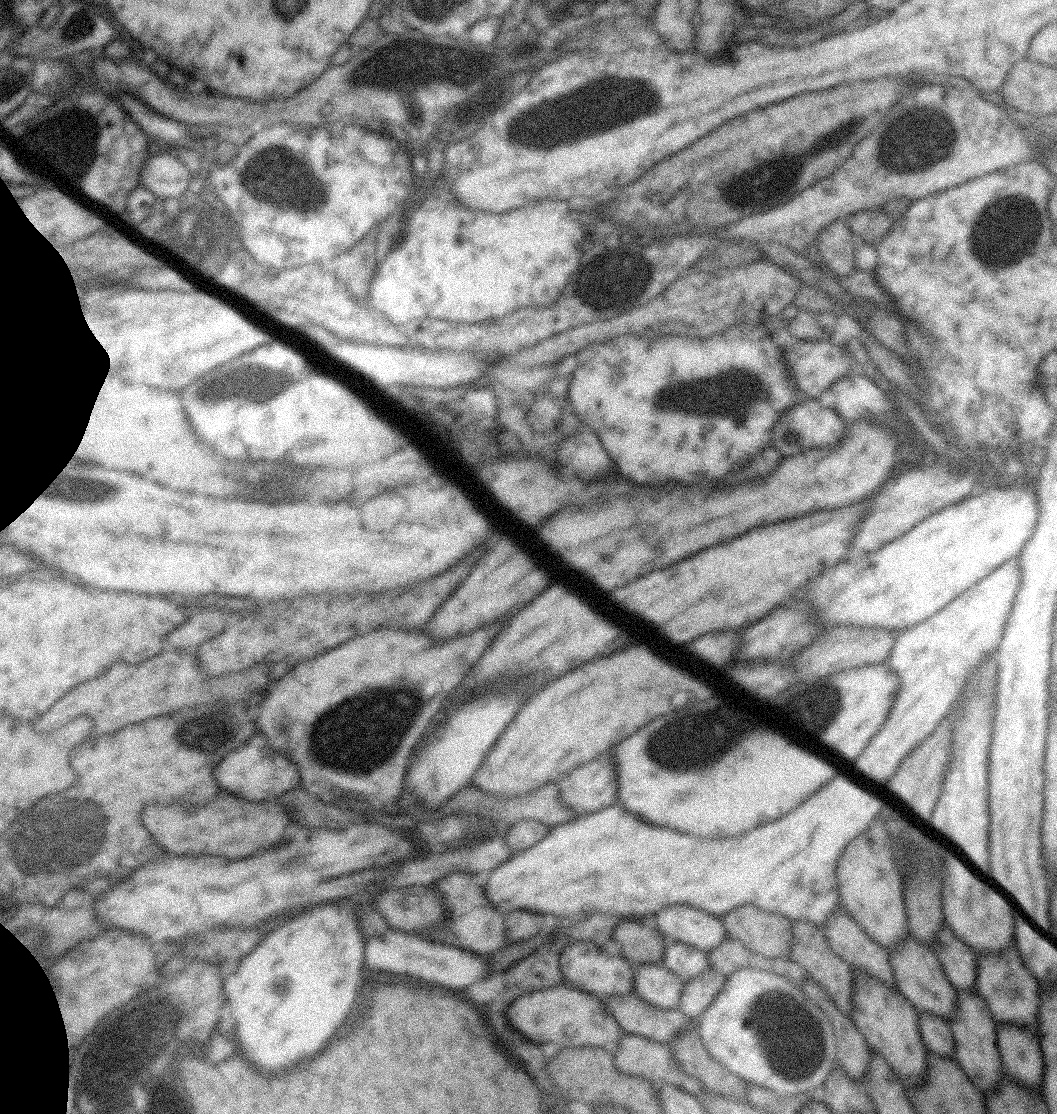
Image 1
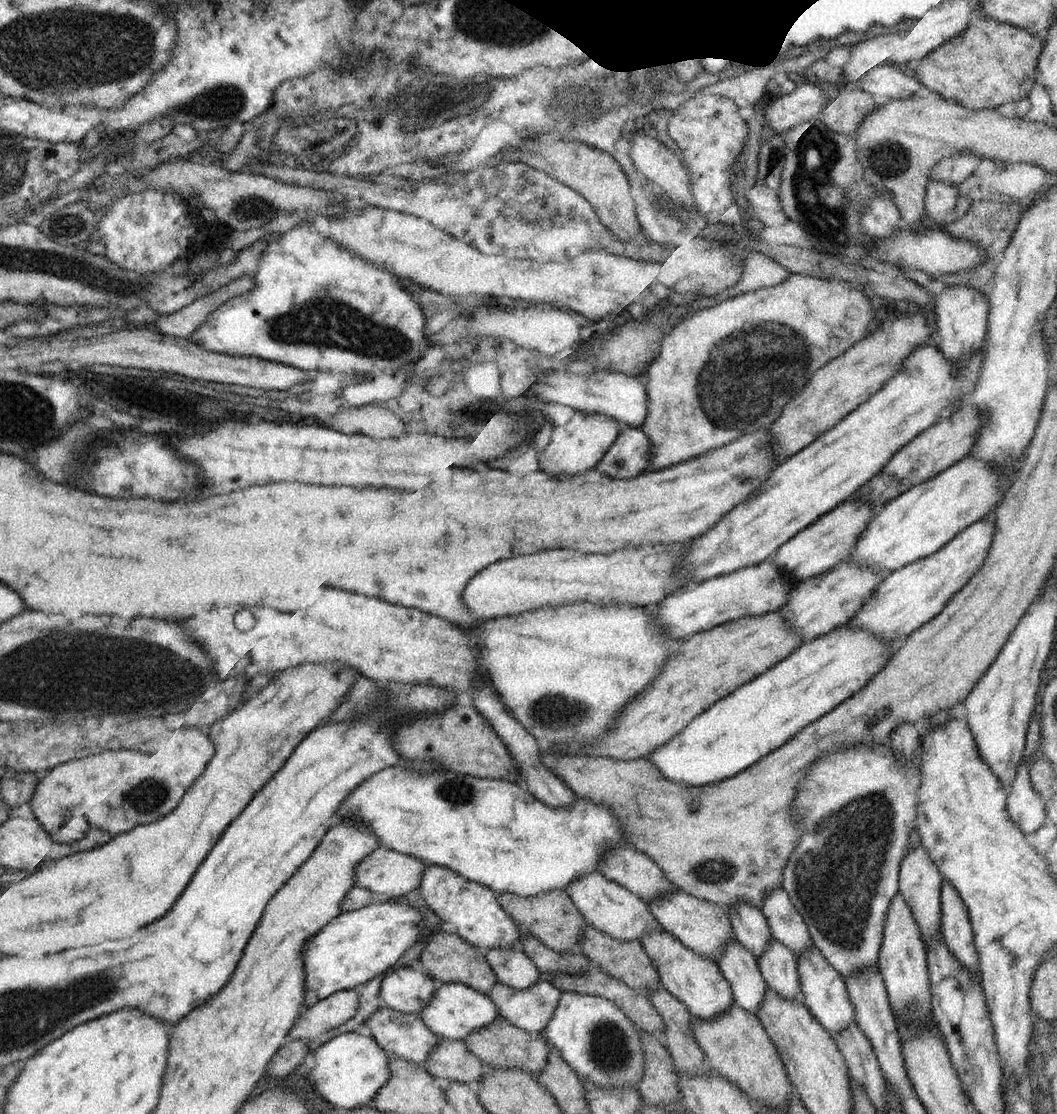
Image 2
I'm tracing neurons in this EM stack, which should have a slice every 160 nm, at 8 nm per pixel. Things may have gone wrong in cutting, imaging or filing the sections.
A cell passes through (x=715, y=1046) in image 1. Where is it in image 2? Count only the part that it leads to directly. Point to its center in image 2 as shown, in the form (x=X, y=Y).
(x=594, y=1037)

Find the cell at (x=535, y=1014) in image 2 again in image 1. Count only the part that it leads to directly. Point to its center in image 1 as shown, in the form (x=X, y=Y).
(x=699, y=994)

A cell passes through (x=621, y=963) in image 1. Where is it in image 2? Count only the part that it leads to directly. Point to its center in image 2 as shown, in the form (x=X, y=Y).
(x=408, y=990)

